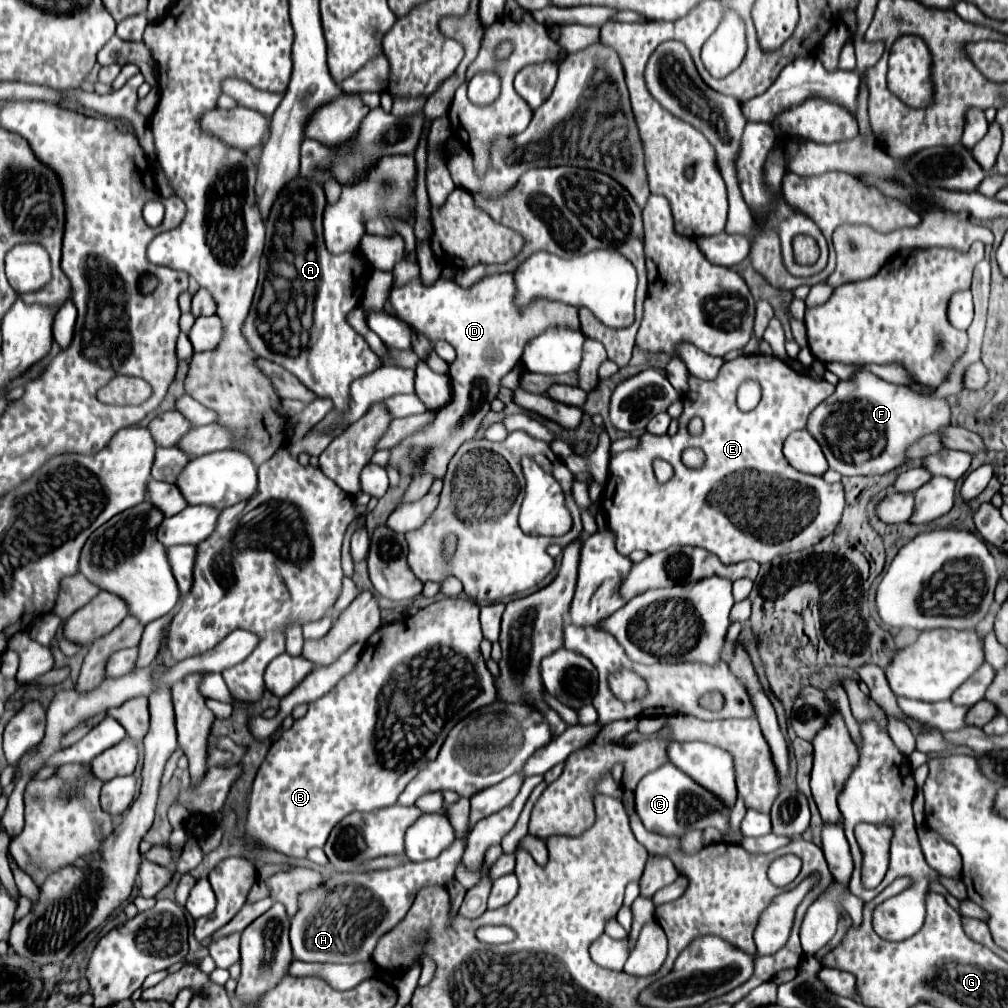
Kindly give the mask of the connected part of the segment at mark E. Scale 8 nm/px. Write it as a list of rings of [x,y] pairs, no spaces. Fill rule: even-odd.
[[[742,354],[742,356],[734,358],[732,362],[726,362],[726,364],[720,368],[718,378],[716,378],[716,380],[710,380],[710,382],[700,380],[700,378],[696,378],[696,376],[688,376],[688,392],[686,392],[684,398],[682,398],[682,402],[684,402],[684,412],[682,412],[680,418],[678,418],[678,432],[676,432],[674,436],[669,436],[668,434],[656,436],[646,432],[639,438],[640,441],[636,448],[624,450],[624,452],[620,452],[620,454],[616,454],[616,456],[610,458],[610,464],[608,464],[608,472],[610,472],[610,474],[608,474],[608,480],[606,480],[606,484],[604,484],[604,494],[602,494],[602,498],[600,498],[600,508],[604,510],[604,514],[606,514],[606,518],[608,518],[608,528],[614,530],[616,536],[618,536],[618,538],[616,538],[616,550],[618,550],[620,554],[628,556],[628,554],[634,552],[634,550],[646,550],[646,552],[652,554],[652,552],[666,550],[668,546],[700,546],[700,548],[706,548],[708,552],[716,554],[724,564],[732,564],[732,562],[740,562],[740,560],[756,560],[758,564],[764,564],[764,562],[770,562],[772,558],[776,558],[776,556],[780,556],[780,554],[784,554],[784,552],[788,554],[788,552],[798,552],[798,550],[812,548],[816,542],[820,542],[822,538],[826,538],[826,536],[836,528],[836,524],[840,522],[840,516],[842,516],[842,510],[844,510],[844,490],[842,490],[842,484],[828,484],[828,482],[824,482],[820,476],[802,474],[802,472],[794,470],[792,466],[788,466],[788,460],[786,460],[784,454],[782,454],[782,442],[786,440],[786,436],[788,436],[790,432],[800,430],[800,428],[806,428],[806,420],[808,420],[810,412],[812,412],[820,402],[824,402],[832,392],[834,392],[834,386],[828,384],[826,380],[814,380],[814,378],[810,378],[808,374],[796,372],[796,370],[794,370],[790,364],[786,364],[784,360],[780,360],[780,358],[776,358],[776,356],[764,356],[764,354],[748,354],[748,356]],[[744,380],[756,380],[756,382],[760,384],[760,388],[762,388],[760,404],[758,404],[754,410],[750,410],[750,412],[742,412],[742,410],[736,406],[736,390],[738,390],[738,386],[740,386]],[[694,416],[700,416],[700,418],[704,420],[704,432],[702,432],[702,436],[696,436],[696,438],[690,436],[690,434],[686,432],[686,424],[688,424],[690,418],[694,418]],[[686,448],[700,448],[700,450],[706,454],[706,464],[704,464],[702,468],[698,468],[698,470],[686,468],[686,466],[682,464],[682,460],[680,460],[680,454],[682,454]],[[656,458],[670,462],[672,468],[674,468],[674,478],[672,478],[670,482],[666,482],[666,484],[658,484],[658,482],[656,482],[656,476],[654,476],[654,470],[652,470],[652,462],[654,462]],[[766,474],[768,474],[772,480],[766,480],[766,478],[764,478]],[[734,520],[746,520],[746,530],[742,530],[740,526],[736,526]]]

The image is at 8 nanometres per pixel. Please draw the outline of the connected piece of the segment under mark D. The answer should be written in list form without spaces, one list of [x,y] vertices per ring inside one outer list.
[[[494,274],[484,278],[482,282],[478,282],[474,288],[464,290],[458,284],[454,284],[452,280],[442,280],[438,278],[434,286],[422,286],[420,278],[414,278],[412,282],[408,282],[408,286],[398,286],[390,292],[390,302],[396,308],[398,316],[414,330],[422,332],[430,342],[432,340],[446,340],[450,342],[456,352],[458,352],[458,364],[452,364],[452,398],[446,406],[442,406],[434,420],[426,426],[422,426],[420,430],[416,430],[414,434],[402,438],[396,446],[392,446],[390,458],[386,462],[386,468],[392,466],[398,470],[398,474],[404,476],[416,476],[416,474],[432,474],[434,480],[442,478],[446,474],[446,466],[450,462],[450,458],[456,454],[456,450],[472,440],[484,420],[484,416],[490,410],[490,402],[496,398],[498,390],[500,390],[500,380],[502,376],[506,376],[512,366],[522,358],[522,350],[528,344],[528,340],[536,338],[542,330],[548,330],[552,326],[566,326],[572,330],[578,330],[580,322],[578,322],[578,310],[574,306],[568,306],[564,302],[556,302],[556,300],[532,300],[532,306],[524,306],[524,308],[516,308],[514,304],[514,296],[516,296],[516,282],[512,274]]]

